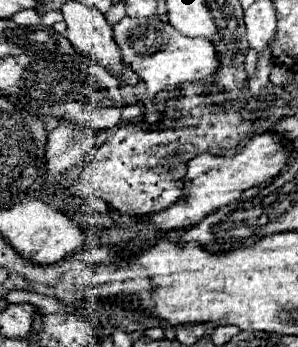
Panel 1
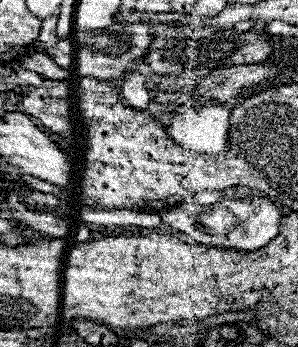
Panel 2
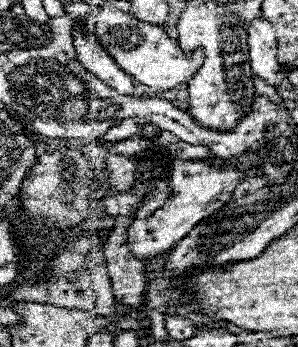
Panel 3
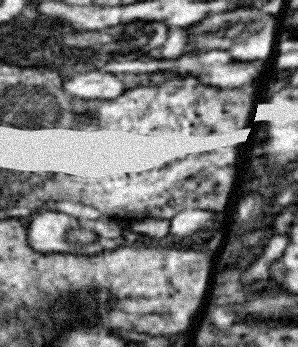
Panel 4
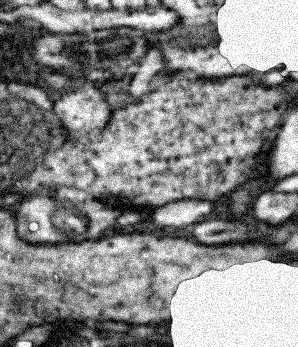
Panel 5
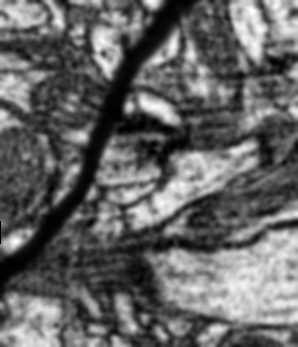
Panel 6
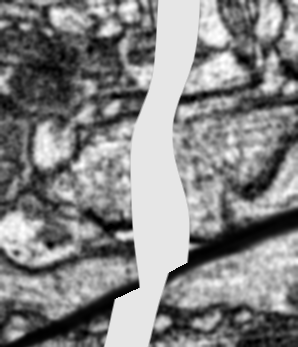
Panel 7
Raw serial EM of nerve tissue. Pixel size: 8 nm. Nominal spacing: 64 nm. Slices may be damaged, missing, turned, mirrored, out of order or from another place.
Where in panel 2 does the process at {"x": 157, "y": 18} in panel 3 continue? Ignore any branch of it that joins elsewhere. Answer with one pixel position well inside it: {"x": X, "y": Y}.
{"x": 154, "y": 1}

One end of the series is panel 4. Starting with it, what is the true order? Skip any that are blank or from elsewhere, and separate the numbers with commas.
4, 5, 2, 7, 1, 6, 3

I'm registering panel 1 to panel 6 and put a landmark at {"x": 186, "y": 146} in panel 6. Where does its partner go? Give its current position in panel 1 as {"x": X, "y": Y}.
{"x": 197, "y": 155}

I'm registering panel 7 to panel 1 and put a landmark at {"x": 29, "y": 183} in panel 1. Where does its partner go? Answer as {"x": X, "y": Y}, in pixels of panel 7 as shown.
{"x": 11, "y": 193}

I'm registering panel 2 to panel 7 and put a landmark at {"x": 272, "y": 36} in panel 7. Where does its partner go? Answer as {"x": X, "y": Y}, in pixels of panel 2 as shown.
{"x": 43, "y": 26}

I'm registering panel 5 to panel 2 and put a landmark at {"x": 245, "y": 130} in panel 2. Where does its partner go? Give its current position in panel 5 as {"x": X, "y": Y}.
{"x": 39, "y": 130}

